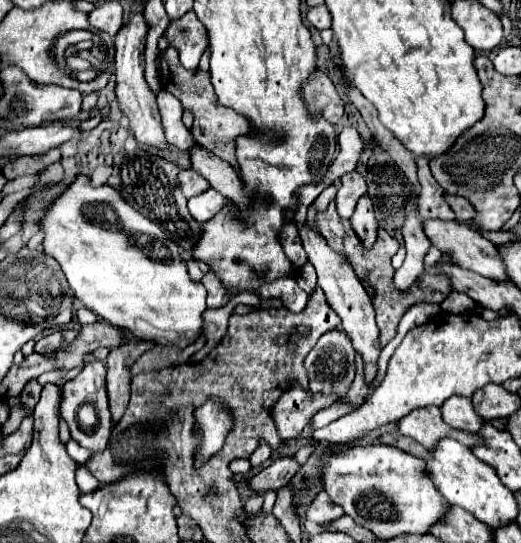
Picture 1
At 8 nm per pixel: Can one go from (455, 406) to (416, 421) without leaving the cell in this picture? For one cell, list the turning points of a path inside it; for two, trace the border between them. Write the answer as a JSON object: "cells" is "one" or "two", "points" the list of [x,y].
{"cells":"two","points":[[439,406],[442,419],[448,425],[450,425],[450,427],[477,434]]}

